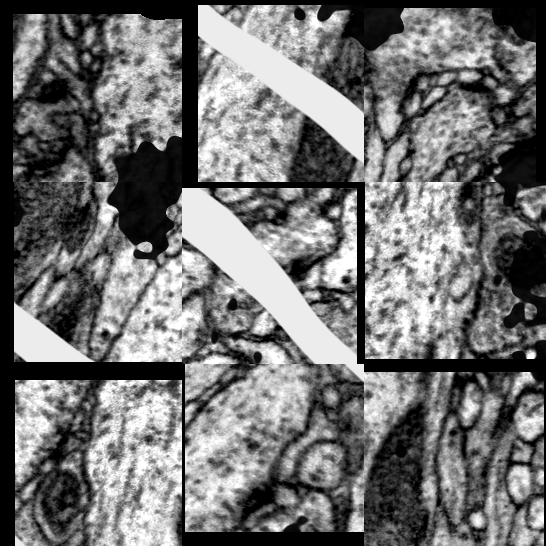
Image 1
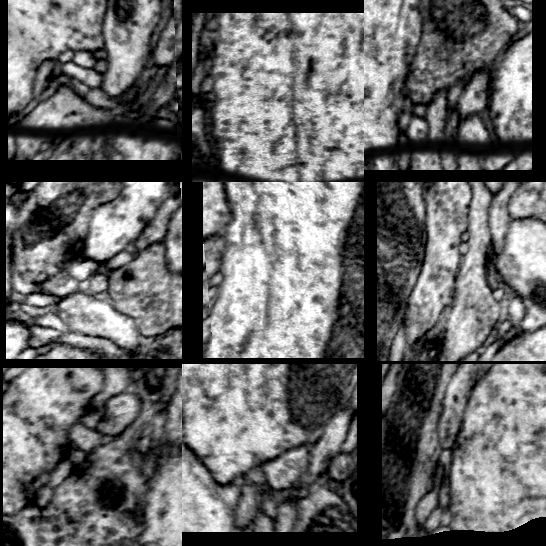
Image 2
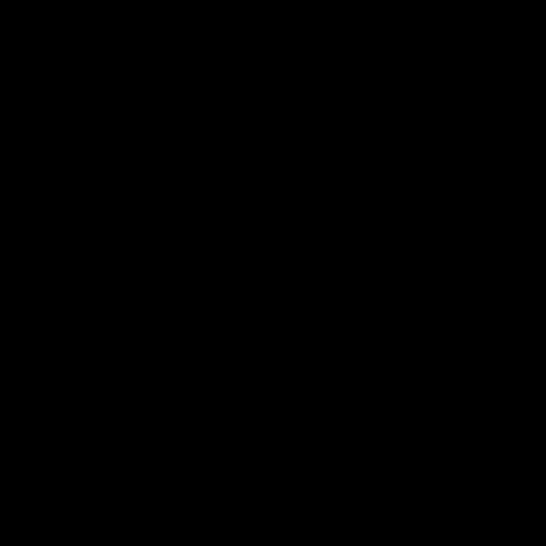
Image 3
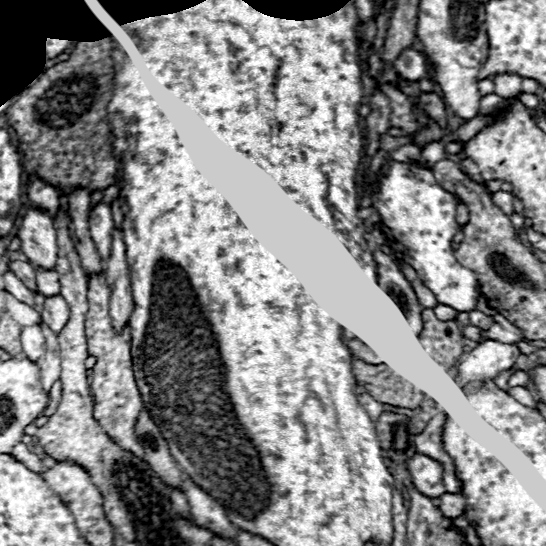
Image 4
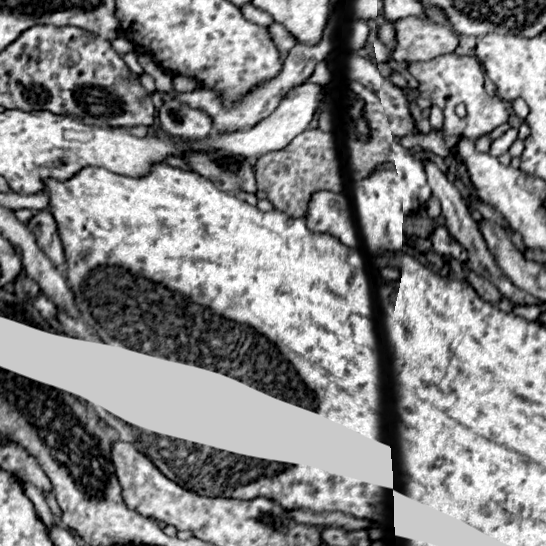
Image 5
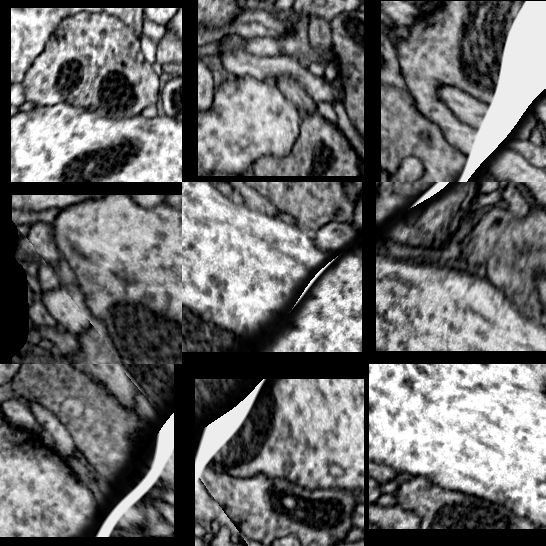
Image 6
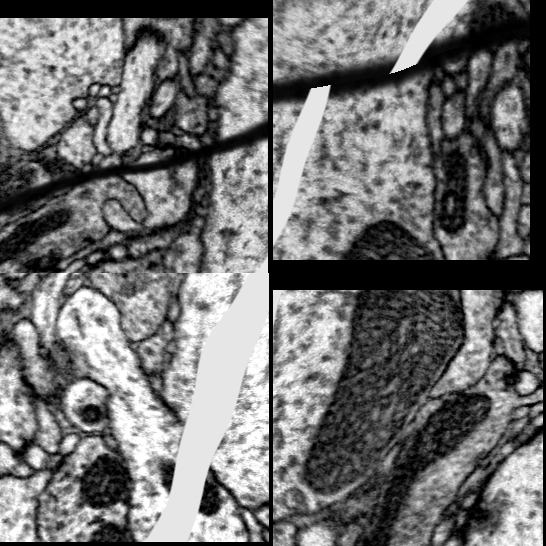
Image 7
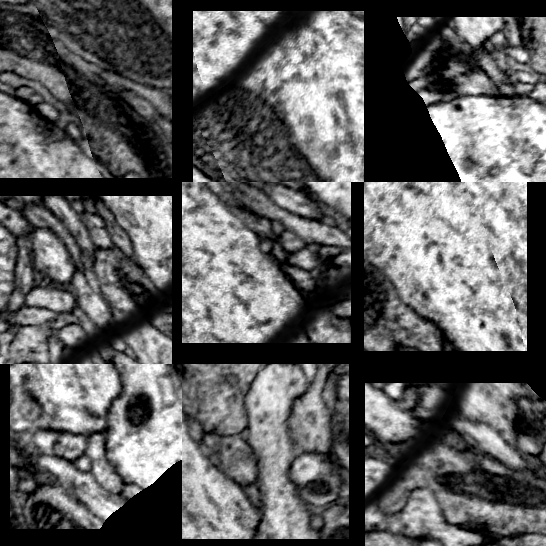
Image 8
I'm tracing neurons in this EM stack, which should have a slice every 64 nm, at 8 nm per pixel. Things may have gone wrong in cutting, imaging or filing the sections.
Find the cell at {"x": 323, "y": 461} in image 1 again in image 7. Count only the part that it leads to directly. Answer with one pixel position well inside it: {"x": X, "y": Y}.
{"x": 83, "y": 404}

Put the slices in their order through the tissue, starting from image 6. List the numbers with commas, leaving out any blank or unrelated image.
6, 7, 8, 5, 2, 4, 1

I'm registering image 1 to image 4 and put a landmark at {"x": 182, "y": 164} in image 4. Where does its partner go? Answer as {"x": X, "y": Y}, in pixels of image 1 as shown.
{"x": 409, "y": 319}

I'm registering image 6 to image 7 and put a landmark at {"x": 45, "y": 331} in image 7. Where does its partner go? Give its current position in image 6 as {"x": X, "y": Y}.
{"x": 258, "y": 68}

